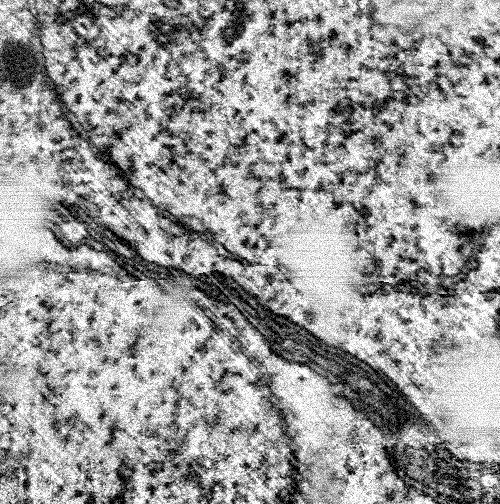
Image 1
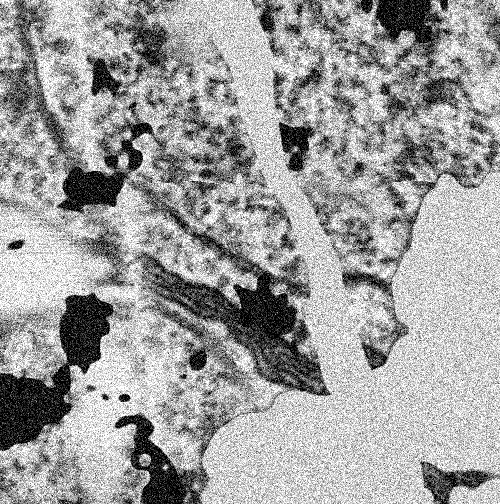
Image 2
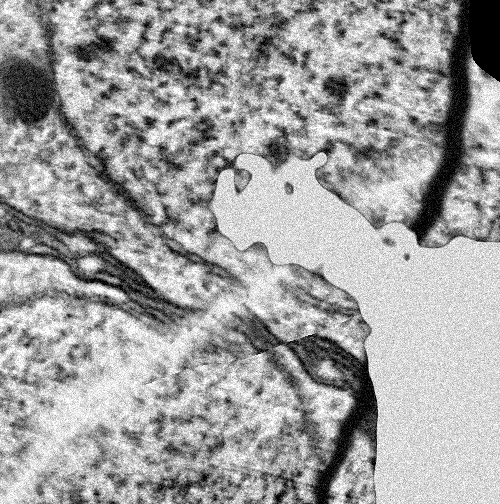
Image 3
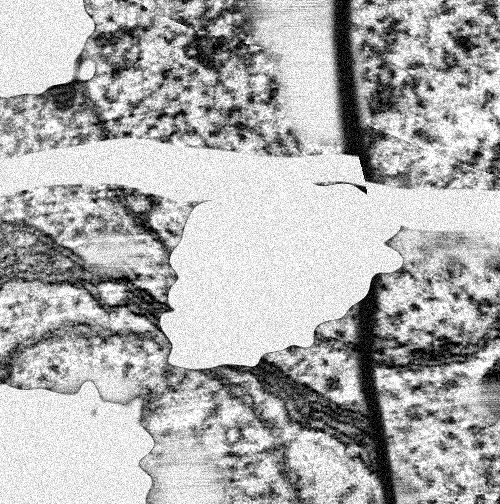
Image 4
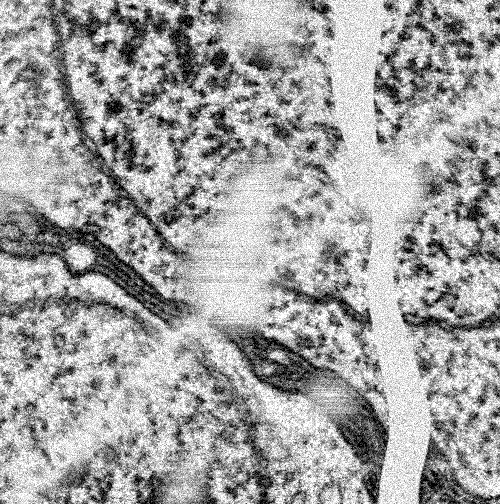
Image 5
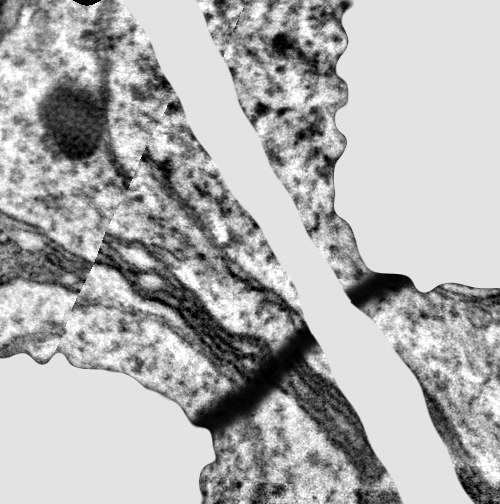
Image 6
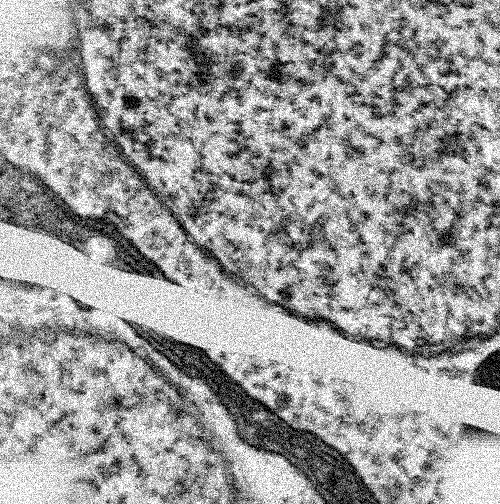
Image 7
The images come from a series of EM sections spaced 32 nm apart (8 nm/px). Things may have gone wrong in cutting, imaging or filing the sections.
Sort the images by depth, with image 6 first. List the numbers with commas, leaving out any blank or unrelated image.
6, 3, 1, 4, 2, 7, 5

